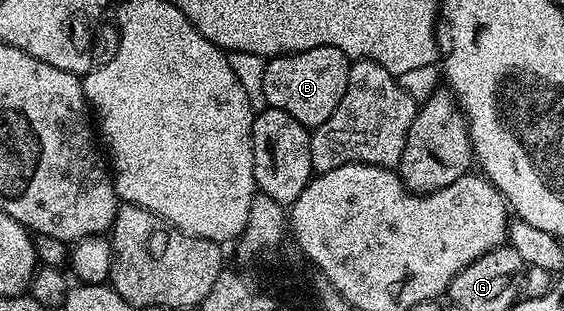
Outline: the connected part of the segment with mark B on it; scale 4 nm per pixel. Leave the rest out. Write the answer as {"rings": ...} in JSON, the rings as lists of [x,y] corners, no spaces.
{"rings":[[[331,45],[269,58],[264,67],[264,99],[267,106],[292,115],[296,123],[312,131],[317,125],[324,123],[324,119],[328,119],[328,115],[336,111],[336,103],[344,99],[344,87],[348,87],[351,64],[351,58],[346,57],[344,51]]]}

